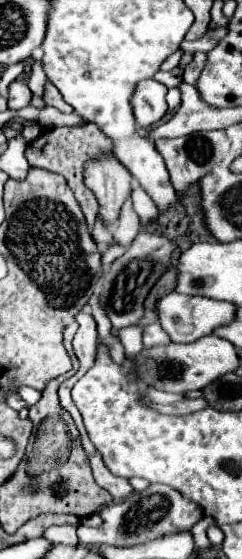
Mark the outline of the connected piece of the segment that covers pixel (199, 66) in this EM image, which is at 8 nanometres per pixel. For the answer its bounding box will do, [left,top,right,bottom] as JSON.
[183,54,207,86]

